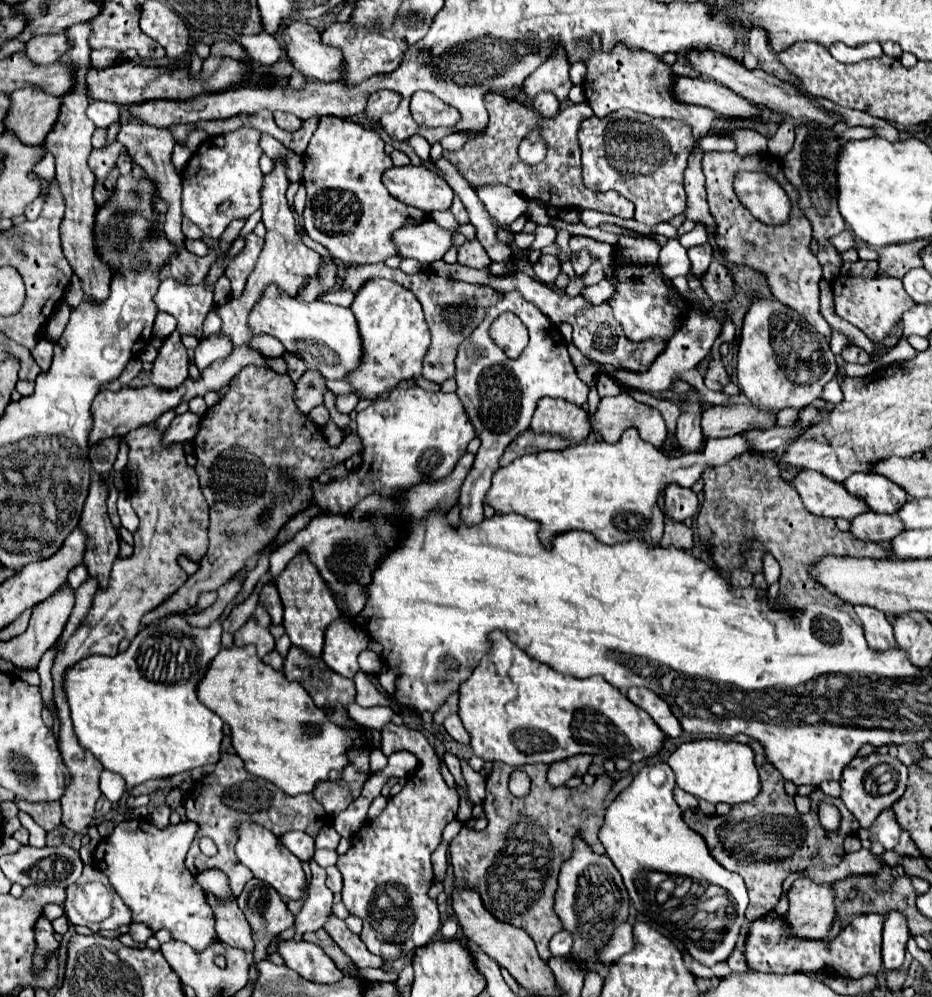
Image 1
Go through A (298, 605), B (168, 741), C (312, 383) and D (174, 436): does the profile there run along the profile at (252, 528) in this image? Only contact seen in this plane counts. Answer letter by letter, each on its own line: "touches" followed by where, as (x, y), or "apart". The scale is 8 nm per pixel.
A: apart
B: touches (162, 618)
C: touches (294, 402)
D: touches (198, 427)

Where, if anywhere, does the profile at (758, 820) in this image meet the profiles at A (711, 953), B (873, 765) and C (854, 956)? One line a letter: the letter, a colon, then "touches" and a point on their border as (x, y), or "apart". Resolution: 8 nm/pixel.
A: touches (720, 863)
B: touches (850, 811)
C: touches (760, 917)

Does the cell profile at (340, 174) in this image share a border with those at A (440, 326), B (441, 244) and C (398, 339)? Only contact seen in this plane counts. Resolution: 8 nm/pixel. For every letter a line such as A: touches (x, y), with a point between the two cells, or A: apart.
A: touches (369, 263)
B: touches (399, 230)
C: apart

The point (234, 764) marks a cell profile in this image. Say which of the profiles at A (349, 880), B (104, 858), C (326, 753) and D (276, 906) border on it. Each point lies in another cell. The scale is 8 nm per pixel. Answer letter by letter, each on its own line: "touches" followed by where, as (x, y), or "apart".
A: apart
B: touches (190, 846)
C: touches (269, 781)
D: touches (243, 887)

